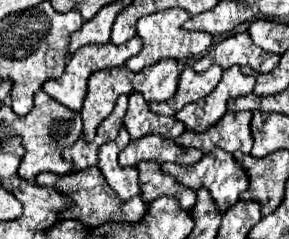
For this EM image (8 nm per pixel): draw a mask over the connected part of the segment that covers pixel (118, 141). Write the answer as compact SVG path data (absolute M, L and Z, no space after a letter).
M125 126L119 128L119 136L113 142L107 142L99 148L99 170L107 178L107 184L117 192L121 200L129 200L137 196L139 190L139 172L137 168L123 168L117 162L117 154L131 142Z

